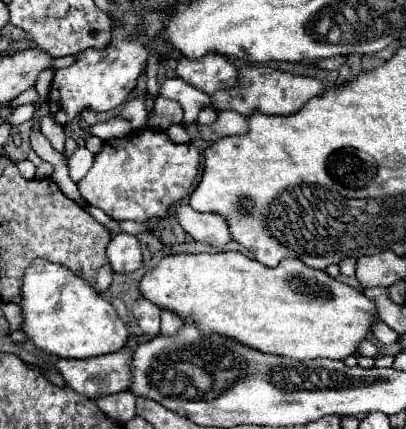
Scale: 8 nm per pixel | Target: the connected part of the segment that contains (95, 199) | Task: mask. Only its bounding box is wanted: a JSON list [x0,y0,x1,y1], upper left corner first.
[78,127,202,221]

